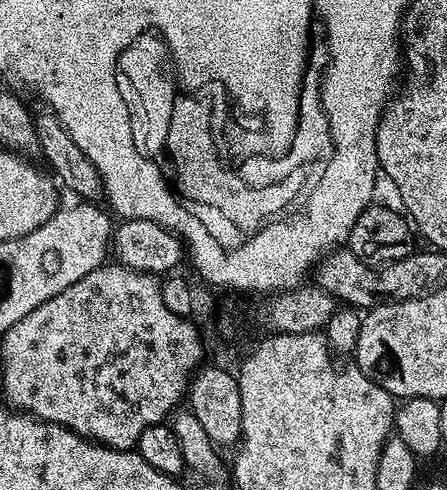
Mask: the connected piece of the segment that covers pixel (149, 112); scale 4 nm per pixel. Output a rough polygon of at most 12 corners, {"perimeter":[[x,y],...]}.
{"perimeter":[[138,35],[117,60],[133,144],[166,147],[176,95],[166,41]]}

